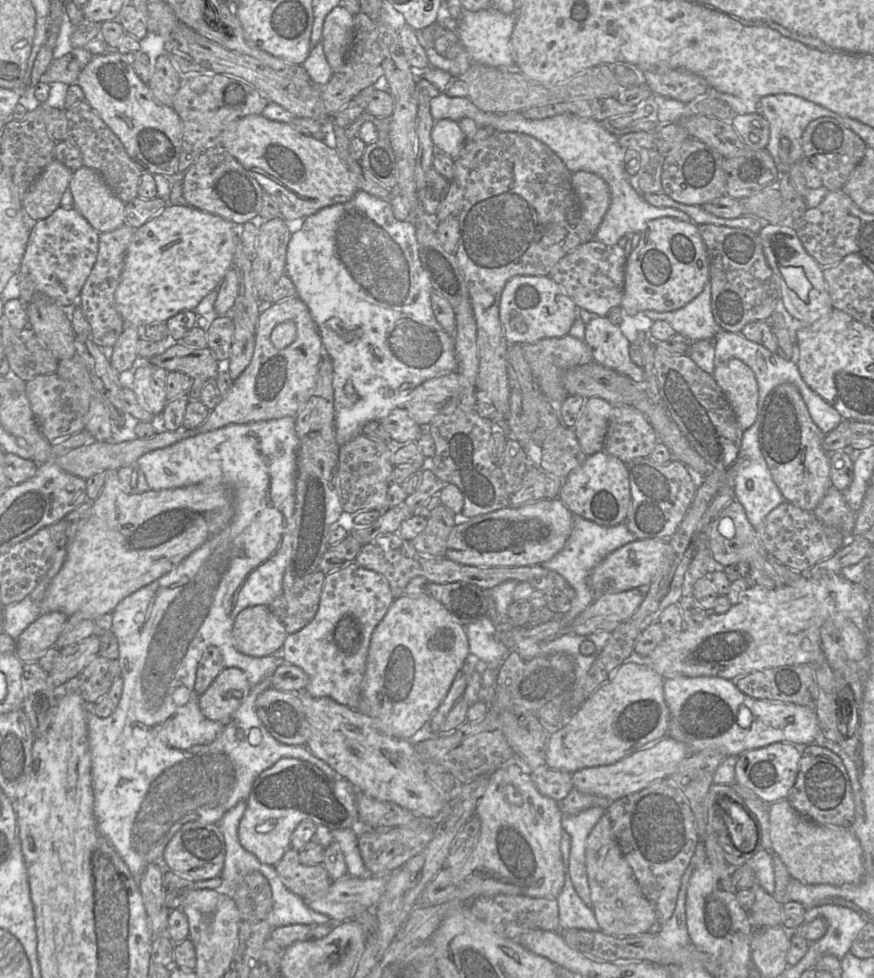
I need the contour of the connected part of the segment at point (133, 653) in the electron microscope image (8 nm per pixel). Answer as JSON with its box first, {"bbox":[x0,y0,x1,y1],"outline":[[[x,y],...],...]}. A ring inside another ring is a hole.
{"bbox":[87,416,343,881],"outline":[[[287,416],[269,421],[247,424],[230,424],[216,430],[199,433],[178,441],[171,446],[144,454],[135,464],[135,466],[143,472],[147,484],[152,490],[171,489],[195,484],[224,485],[232,490],[235,501],[234,517],[222,531],[210,538],[201,547],[182,560],[171,572],[124,598],[110,613],[112,618],[111,631],[118,642],[118,661],[121,667],[123,690],[120,701],[110,716],[107,718],[98,717],[93,712],[92,706],[89,707],[89,712],[87,714],[92,787],[94,790],[94,816],[99,833],[110,842],[137,881],[149,864],[157,864],[162,868],[163,872],[169,871],[164,867],[164,850],[168,842],[180,830],[180,828],[189,821],[199,821],[218,825],[219,821],[227,811],[232,809],[238,802],[245,801],[255,779],[260,775],[260,773],[273,766],[279,759],[295,758],[305,760],[317,766],[331,777],[336,779],[343,778],[324,760],[314,756],[306,745],[286,745],[277,741],[268,732],[256,712],[254,693],[249,693],[245,701],[228,719],[225,721],[213,721],[207,719],[200,711],[198,702],[199,694],[197,694],[194,689],[199,661],[205,650],[210,646],[215,646],[220,650],[225,668],[235,667],[241,669],[251,686],[258,684],[265,678],[270,678],[275,670],[285,663],[280,654],[254,657],[241,653],[235,646],[233,625],[237,615],[245,608],[255,605],[268,606],[283,593],[283,576],[291,557],[293,533],[296,528],[294,517],[295,480],[299,445],[300,441],[295,432],[295,417]],[[252,729],[257,729],[260,733],[260,742],[257,745],[252,745],[248,740],[249,733]]]}

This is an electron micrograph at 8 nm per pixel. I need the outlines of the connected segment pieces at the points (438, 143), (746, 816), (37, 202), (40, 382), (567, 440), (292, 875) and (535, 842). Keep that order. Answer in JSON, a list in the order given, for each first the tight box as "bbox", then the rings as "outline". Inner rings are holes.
[{"bbox":[431,119,466,160],"outline":[[[451,119],[436,121],[431,136],[435,148],[454,160],[459,156],[466,142],[459,123]]]},{"bbox":[718,797,761,853],"outline":[[[727,797],[720,798],[718,806],[734,847],[743,853],[753,852],[761,828],[755,815]]]},{"bbox":[22,160,74,220],"outline":[[[58,160],[49,163],[34,180],[22,199],[23,211],[33,220],[49,217],[60,207],[74,171]]]},{"bbox":[25,373,89,445],"outline":[[[56,373],[39,375],[26,382],[25,392],[42,435],[54,445],[85,430],[89,394],[60,378]]]},{"bbox":[540,424,588,480],"outline":[[[563,424],[548,434],[541,450],[540,467],[563,480],[588,457],[581,449],[574,429]]]},{"bbox":[274,846,333,901],"outline":[[[292,846],[274,866],[284,886],[305,901],[323,897],[333,881],[322,865],[302,864]]]},{"bbox":[416,759,565,907],"outline":[[[516,759],[491,772],[489,774],[489,783],[483,796],[479,799],[477,803],[474,816],[477,816],[480,819],[481,828],[478,841],[472,852],[461,866],[456,866],[453,868],[443,868],[442,870],[440,870],[440,872],[438,872],[438,874],[426,885],[425,889],[420,894],[416,907],[438,904],[453,899],[461,899],[465,902],[470,902],[472,899],[479,896],[495,896],[499,894],[523,895],[532,898],[556,899],[557,896],[561,893],[565,882],[565,871],[560,848],[561,837],[563,833],[562,811],[559,802],[543,796],[538,791],[532,779],[532,772],[527,770]]]}]

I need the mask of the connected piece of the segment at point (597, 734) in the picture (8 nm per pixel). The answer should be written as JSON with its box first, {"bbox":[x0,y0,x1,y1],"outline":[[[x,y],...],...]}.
{"bbox":[546,662,669,774],"outline":[[[624,662],[572,714],[565,726],[550,733],[546,766],[572,774],[583,768],[613,764],[638,749],[655,746],[667,735],[669,721],[664,678],[646,664]]]}

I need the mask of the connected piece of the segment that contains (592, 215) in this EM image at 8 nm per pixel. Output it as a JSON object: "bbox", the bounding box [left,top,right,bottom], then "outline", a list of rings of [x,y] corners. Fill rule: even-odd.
{"bbox":[571,171,610,233],"outline":[[[586,171],[572,173],[571,184],[581,204],[582,218],[595,233],[609,208],[610,188],[601,177]]]}

